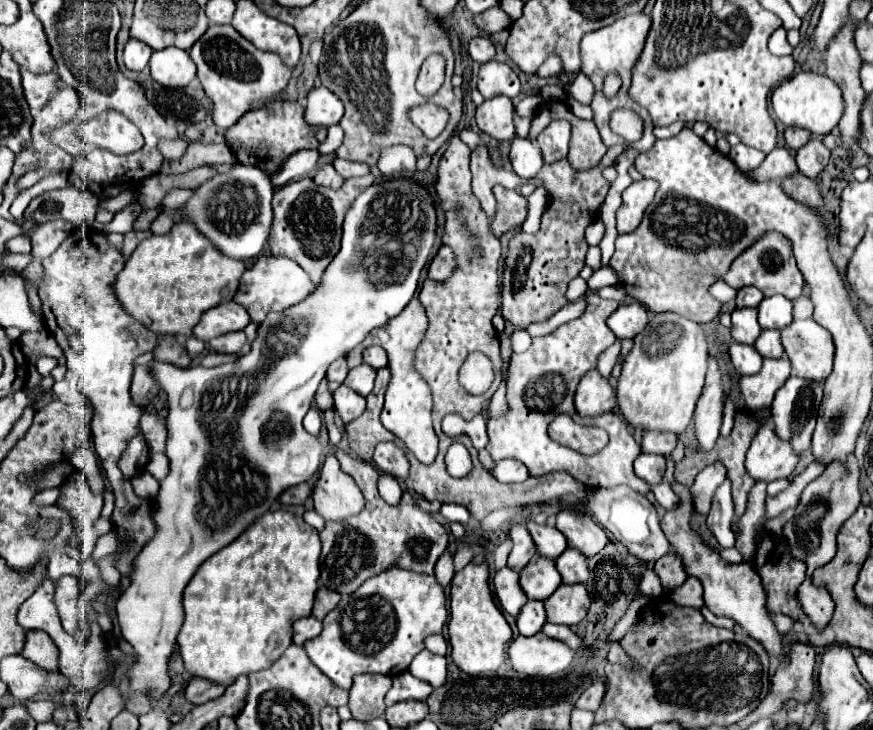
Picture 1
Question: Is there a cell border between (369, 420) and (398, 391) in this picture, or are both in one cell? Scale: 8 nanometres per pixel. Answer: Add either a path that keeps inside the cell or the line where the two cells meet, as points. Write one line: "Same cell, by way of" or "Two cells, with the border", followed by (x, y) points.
Two cells, with the border (388, 366), (389, 370), (391, 370), (391, 381), (387, 388), (384, 408), (380, 413), (380, 421), (397, 438), (404, 442), (404, 448)

